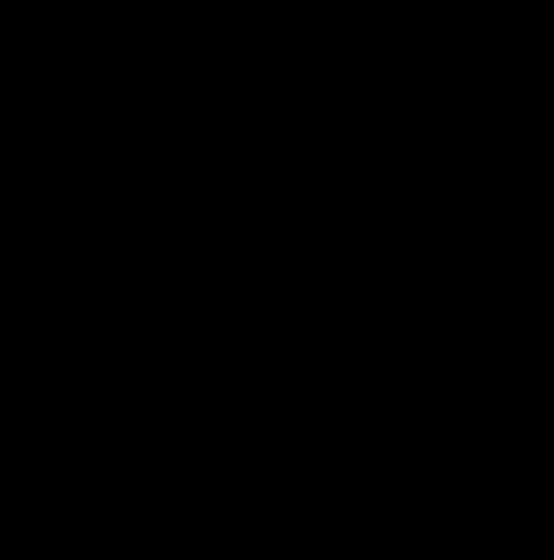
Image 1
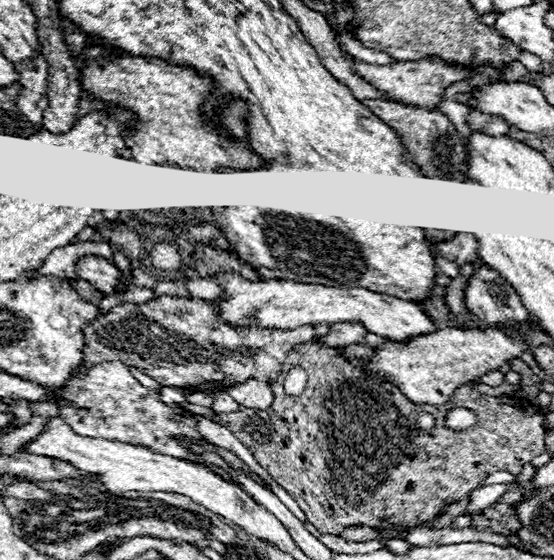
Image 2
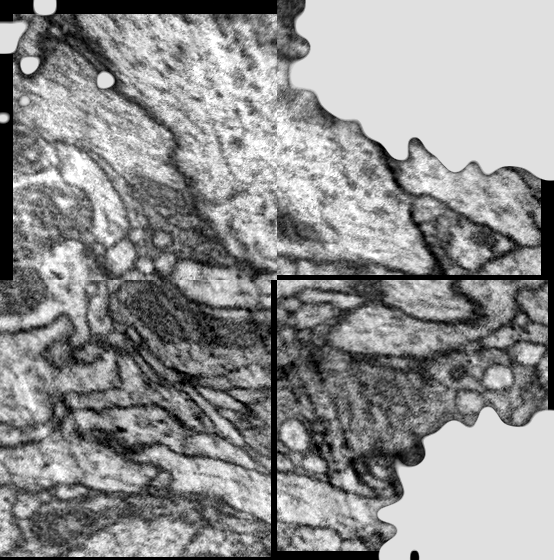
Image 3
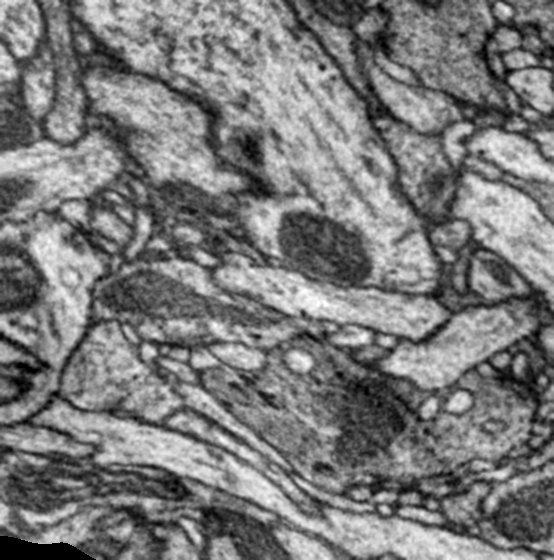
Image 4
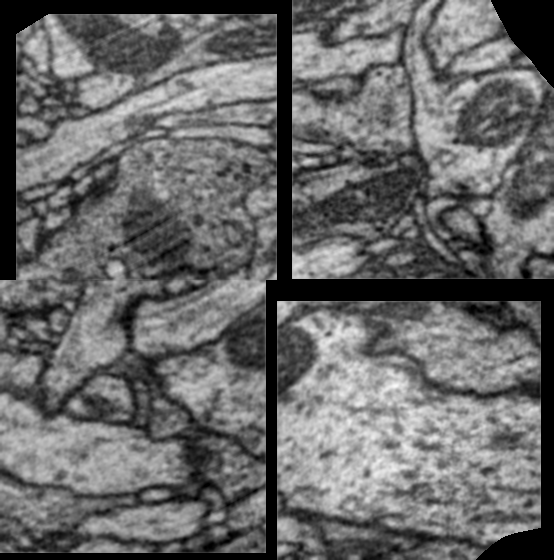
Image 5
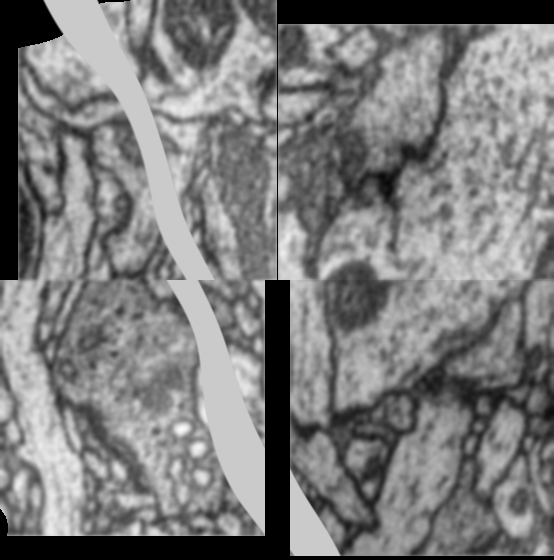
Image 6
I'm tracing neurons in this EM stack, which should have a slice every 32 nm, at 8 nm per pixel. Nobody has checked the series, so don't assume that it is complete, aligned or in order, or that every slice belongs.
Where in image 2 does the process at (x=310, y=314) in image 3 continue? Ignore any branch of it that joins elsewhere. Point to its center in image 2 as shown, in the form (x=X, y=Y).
(x=343, y=334)

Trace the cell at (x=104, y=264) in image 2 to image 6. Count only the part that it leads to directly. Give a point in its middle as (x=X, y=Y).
(x=292, y=107)

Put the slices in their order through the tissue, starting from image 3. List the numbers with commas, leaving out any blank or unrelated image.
3, 6, 5, 4, 2

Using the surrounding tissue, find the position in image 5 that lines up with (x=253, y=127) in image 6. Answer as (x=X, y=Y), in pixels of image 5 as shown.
(x=418, y=197)

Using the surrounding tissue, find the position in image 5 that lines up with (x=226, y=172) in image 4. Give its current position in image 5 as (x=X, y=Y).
(x=387, y=346)

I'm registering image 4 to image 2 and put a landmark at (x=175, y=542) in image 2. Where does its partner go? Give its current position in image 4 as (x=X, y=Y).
(x=148, y=514)

